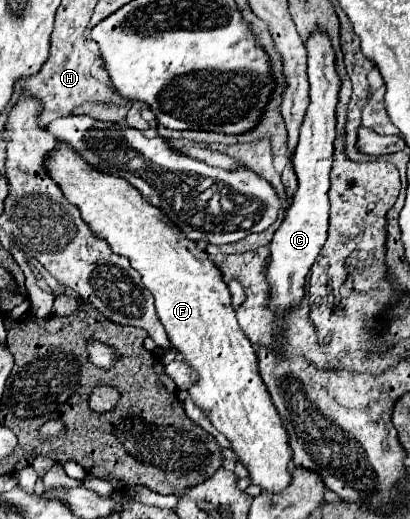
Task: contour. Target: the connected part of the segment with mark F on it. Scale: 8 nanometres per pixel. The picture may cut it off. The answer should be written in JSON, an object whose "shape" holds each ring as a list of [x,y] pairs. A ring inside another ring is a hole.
{"shape":[[[58,143],[58,147],[48,159],[46,169],[50,171],[50,177],[54,177],[54,181],[62,187],[66,199],[70,199],[80,209],[82,219],[90,225],[90,229],[98,237],[104,237],[114,253],[128,257],[132,267],[142,275],[142,285],[154,295],[158,319],[162,321],[172,347],[178,351],[182,361],[196,373],[196,383],[188,389],[194,405],[200,407],[210,419],[210,423],[216,427],[216,431],[230,441],[230,449],[236,453],[236,457],[248,471],[250,485],[258,485],[262,487],[262,491],[272,493],[284,491],[292,481],[290,437],[278,417],[278,411],[270,399],[266,385],[262,383],[256,349],[242,333],[242,329],[238,329],[234,307],[230,305],[230,291],[222,279],[220,269],[208,259],[204,251],[196,247],[192,239],[178,231],[176,225],[168,221],[168,217],[158,207],[150,205],[126,179],[94,169],[68,145]]]}

